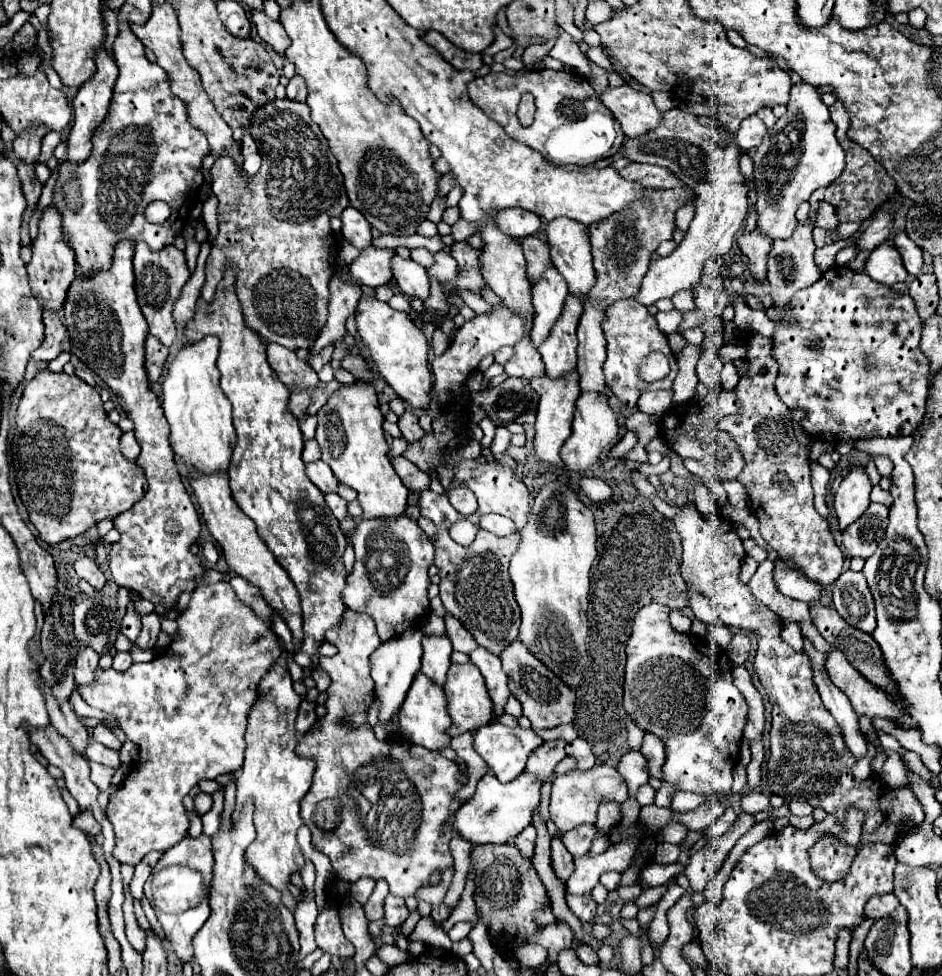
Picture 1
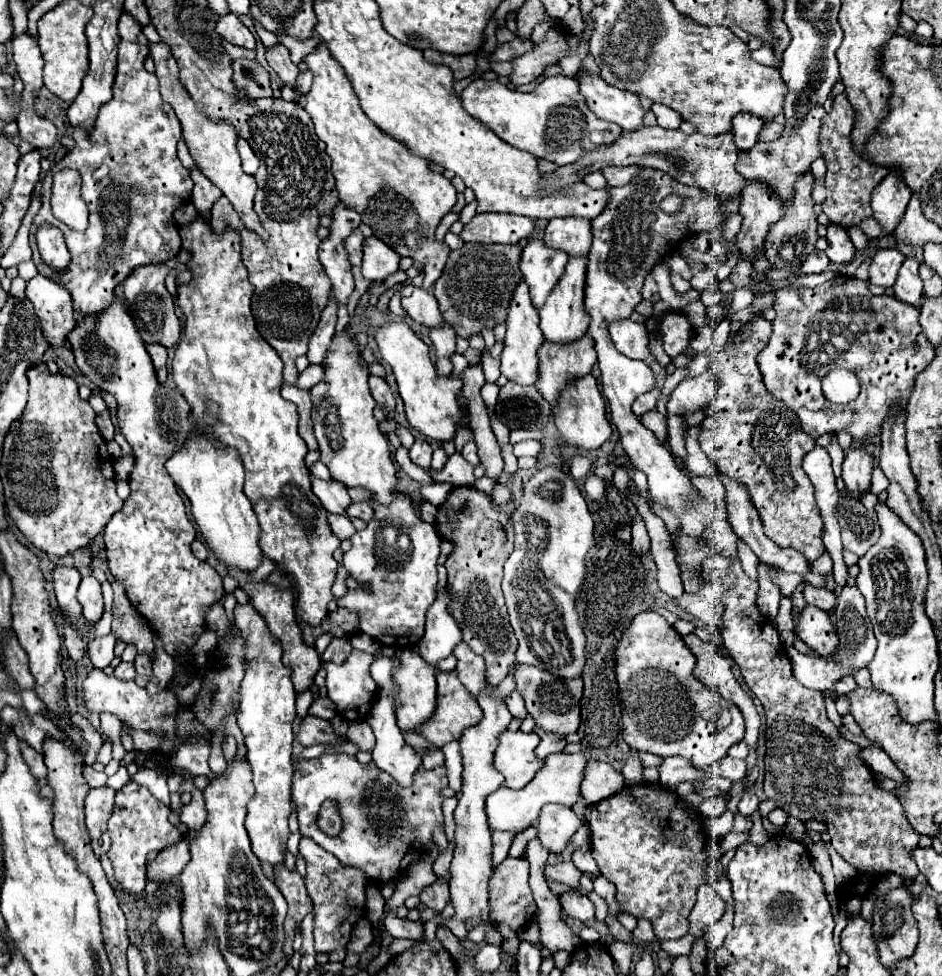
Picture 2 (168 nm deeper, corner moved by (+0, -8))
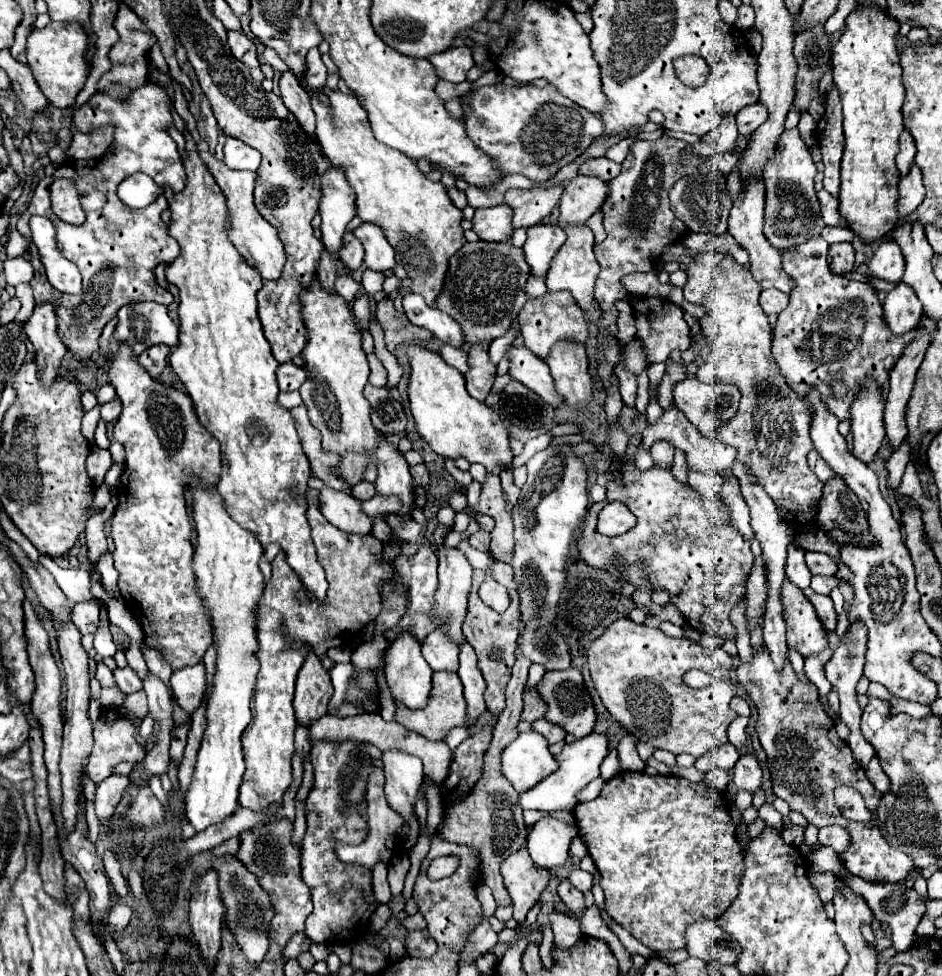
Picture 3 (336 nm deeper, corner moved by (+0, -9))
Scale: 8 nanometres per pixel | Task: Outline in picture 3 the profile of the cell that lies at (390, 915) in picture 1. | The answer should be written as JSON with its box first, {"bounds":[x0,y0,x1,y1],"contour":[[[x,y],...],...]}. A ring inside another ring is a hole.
{"bounds":[406,930,436,958],"contour":[[[414,930],[406,938],[406,952],[412,958],[430,958],[436,952],[436,940],[428,930]]]}

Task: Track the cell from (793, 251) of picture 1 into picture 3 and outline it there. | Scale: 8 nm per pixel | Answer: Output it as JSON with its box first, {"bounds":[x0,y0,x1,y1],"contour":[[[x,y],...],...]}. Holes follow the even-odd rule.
{"bounds":[764,128,824,248],"contour":[[[798,128],[784,130],[778,138],[774,156],[764,166],[764,186],[766,186],[766,210],[764,210],[764,232],[770,244],[784,244],[780,248],[792,248],[806,242],[812,236],[818,236],[824,230],[820,216],[820,202],[814,190],[816,166],[800,138]],[[776,164],[776,166],[774,166]]]}

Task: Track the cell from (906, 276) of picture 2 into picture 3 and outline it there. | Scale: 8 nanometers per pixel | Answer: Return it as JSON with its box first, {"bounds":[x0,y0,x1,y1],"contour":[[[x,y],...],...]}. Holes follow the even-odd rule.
{"bounds":[884,282,922,336],"contour":[[[900,282],[884,300],[884,320],[894,336],[902,336],[908,330],[918,328],[922,318],[922,304],[914,290]]]}

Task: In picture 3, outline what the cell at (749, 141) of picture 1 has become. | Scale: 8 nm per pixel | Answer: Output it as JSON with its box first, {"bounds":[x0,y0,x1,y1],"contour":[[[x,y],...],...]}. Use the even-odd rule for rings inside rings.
{"bounds":[736,104,766,134],"contour":[[[762,104],[746,106],[746,108],[742,108],[742,112],[738,112],[738,116],[736,116],[738,132],[740,132],[740,134],[752,134],[764,120],[766,120],[766,108],[762,108]]]}

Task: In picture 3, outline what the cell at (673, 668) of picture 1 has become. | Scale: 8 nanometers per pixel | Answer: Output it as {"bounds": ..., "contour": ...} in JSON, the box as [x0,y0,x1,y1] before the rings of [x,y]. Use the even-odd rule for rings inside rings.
{"bounds":[586,618,738,758],"contour":[[[622,618],[610,624],[610,628],[606,628],[606,632],[598,640],[594,640],[594,644],[586,650],[586,658],[592,682],[602,698],[602,704],[632,736],[636,736],[636,740],[648,740],[654,748],[666,748],[674,754],[688,752],[696,758],[728,742],[726,730],[738,716],[730,708],[730,700],[736,694],[736,686],[730,678],[730,670],[734,664],[732,660],[718,660],[718,650],[704,648],[686,638],[670,638],[660,628],[648,628],[646,624],[636,624],[628,618]],[[692,668],[708,668],[712,684],[704,690],[686,686],[682,682],[682,676]]]}

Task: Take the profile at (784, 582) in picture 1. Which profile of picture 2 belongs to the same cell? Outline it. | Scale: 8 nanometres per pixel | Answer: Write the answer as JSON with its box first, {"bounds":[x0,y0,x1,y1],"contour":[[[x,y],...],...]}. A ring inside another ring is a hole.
{"bounds":[802,583,836,611],"contour":[[[804,583],[802,593],[804,593],[804,599],[808,601],[808,605],[814,605],[822,611],[830,611],[836,605],[834,591],[828,591],[826,587],[814,587],[810,583]]]}

